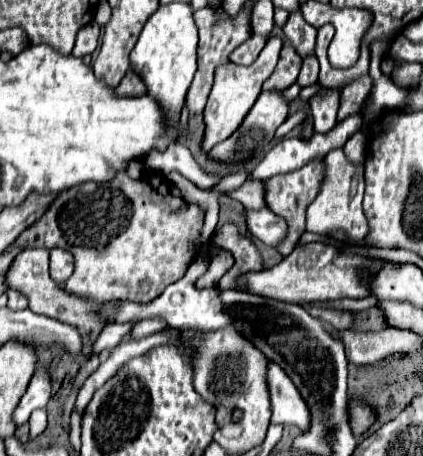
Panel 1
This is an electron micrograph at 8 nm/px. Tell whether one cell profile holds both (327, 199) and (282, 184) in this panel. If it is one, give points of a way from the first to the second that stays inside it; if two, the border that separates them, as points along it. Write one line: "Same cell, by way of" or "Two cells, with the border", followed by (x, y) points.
Two cells, with the border (307, 231), (306, 212), (308, 206), (310, 206), (310, 204), (316, 199), (316, 196), (318, 196), (319, 191), (322, 187), (325, 164), (324, 157)

